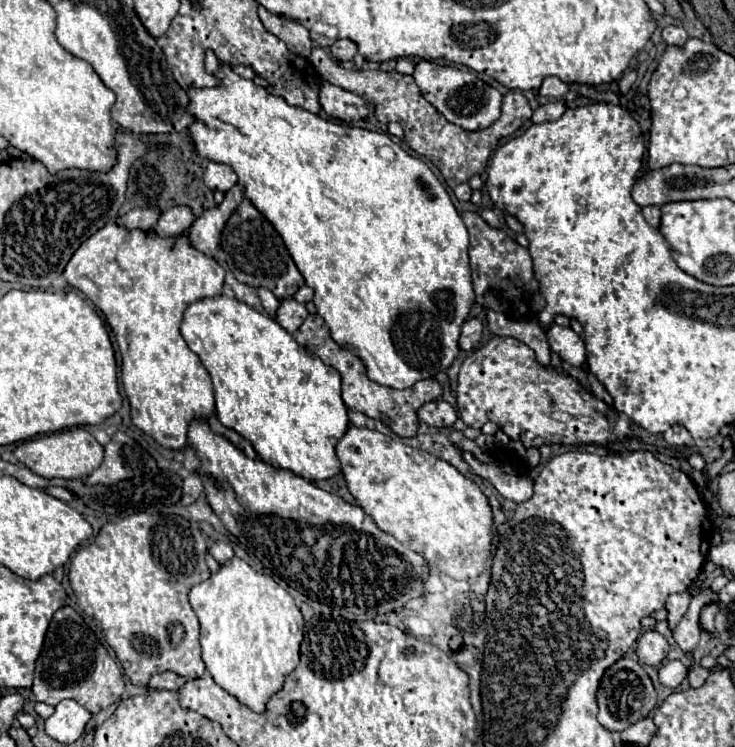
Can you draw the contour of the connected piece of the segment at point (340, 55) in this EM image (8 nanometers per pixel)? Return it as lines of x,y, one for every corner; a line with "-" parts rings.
338,39
332,47
330,47
330,53
338,59
338,61
342,61
342,63
348,63
348,61
352,61
352,57
356,55
356,45
350,41
350,39

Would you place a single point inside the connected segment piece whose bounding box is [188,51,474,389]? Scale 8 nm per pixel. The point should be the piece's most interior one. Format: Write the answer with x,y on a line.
373,231

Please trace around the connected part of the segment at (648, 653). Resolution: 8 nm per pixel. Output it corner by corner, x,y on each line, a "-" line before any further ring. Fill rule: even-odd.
654,629
644,631
638,639
636,653
642,665
660,665
662,659
668,655
668,651
670,651
668,641

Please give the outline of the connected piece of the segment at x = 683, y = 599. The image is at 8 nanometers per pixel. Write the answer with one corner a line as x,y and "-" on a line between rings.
676,593
676,595
670,595
666,599
666,611
668,611
668,627
674,631
678,621
684,617
684,613
688,611
688,603
690,603
692,595
690,593

